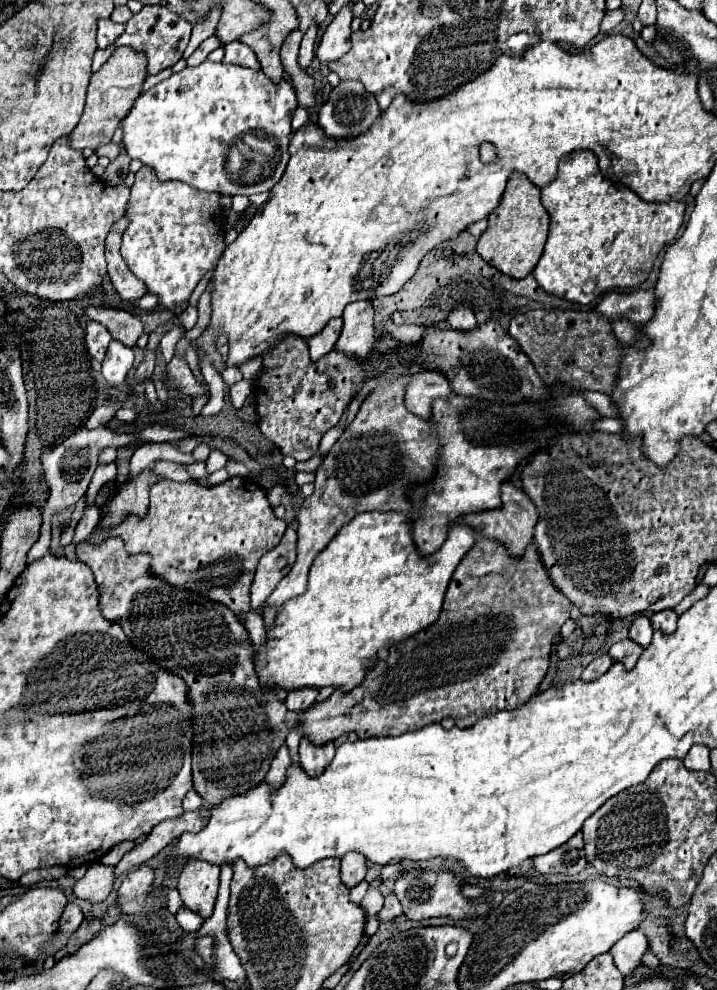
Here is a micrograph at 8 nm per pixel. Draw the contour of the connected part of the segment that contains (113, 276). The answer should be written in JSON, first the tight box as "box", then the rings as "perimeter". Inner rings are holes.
{"box":[106,217,146,301],"perimeter":[[[122,217],[120,221],[116,221],[106,237],[106,263],[108,263],[108,277],[114,285],[114,289],[118,291],[118,295],[125,301],[134,301],[142,295],[146,295],[146,287],[140,279],[136,279],[132,275],[132,271],[128,269],[128,265],[124,263],[122,255],[120,255],[120,237],[122,231],[126,229],[128,221],[126,217]]]}

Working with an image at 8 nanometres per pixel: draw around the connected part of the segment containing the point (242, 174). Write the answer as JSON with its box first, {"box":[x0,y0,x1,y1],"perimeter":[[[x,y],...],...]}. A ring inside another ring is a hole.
{"box":[122,61,298,195],"perimeter":[[[204,61],[200,63],[198,67],[184,67],[180,73],[172,73],[170,79],[154,85],[152,89],[148,89],[146,93],[142,93],[130,113],[126,115],[124,119],[124,137],[122,137],[122,143],[128,151],[128,155],[132,159],[140,159],[144,165],[150,165],[154,167],[156,175],[160,181],[184,181],[196,189],[202,189],[202,191],[218,191],[222,195],[254,195],[254,193],[264,193],[264,191],[270,191],[276,181],[282,177],[284,169],[286,169],[286,163],[288,163],[288,143],[290,143],[290,137],[292,137],[292,127],[290,127],[290,121],[292,121],[292,115],[296,111],[298,103],[296,103],[296,93],[292,89],[292,85],[282,79],[280,85],[274,85],[270,81],[270,77],[266,77],[262,71],[254,71],[254,69],[246,69],[246,67],[238,67],[238,65],[226,65],[226,63],[212,63],[212,61]],[[242,143],[252,151],[250,153],[250,163],[246,169],[242,169],[242,163],[244,163],[244,157],[242,157]]]}

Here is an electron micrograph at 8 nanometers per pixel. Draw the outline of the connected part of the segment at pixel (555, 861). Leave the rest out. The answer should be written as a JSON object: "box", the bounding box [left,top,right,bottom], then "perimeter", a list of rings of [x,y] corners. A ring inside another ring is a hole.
{"box":[532,831,586,875],"perimeter":[[[578,831],[566,845],[560,845],[558,849],[534,857],[532,865],[540,875],[576,875],[586,867],[586,857],[584,857],[584,841],[582,833]]]}

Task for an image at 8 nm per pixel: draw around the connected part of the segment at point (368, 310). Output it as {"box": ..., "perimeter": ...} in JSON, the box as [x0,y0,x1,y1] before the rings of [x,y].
{"box":[336,301,376,363],"perimeter":[[[356,301],[344,309],[344,327],[336,343],[338,353],[346,353],[356,361],[364,363],[376,343],[374,335],[374,309],[370,301]]]}

